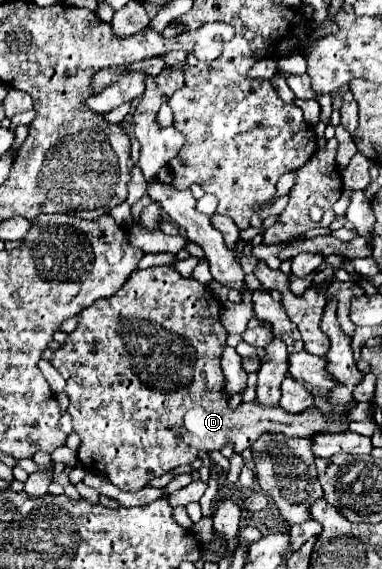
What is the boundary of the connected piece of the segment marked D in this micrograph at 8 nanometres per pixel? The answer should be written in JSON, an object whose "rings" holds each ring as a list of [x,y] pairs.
{"rings":[[[171,266],[135,270],[117,294],[97,300],[79,316],[81,320],[75,332],[53,352],[51,364],[67,382],[67,412],[73,418],[73,432],[81,438],[77,456],[83,468],[105,476],[121,490],[137,492],[147,486],[151,478],[193,462],[199,450],[219,450],[227,440],[233,442],[235,452],[243,452],[265,432],[311,438],[331,424],[331,416],[315,406],[299,414],[285,412],[279,406],[263,408],[255,402],[229,408],[229,396],[221,392],[223,372],[219,366],[221,352],[227,344],[227,330],[221,322],[221,302],[213,298],[207,286],[193,276],[183,278]]]}

